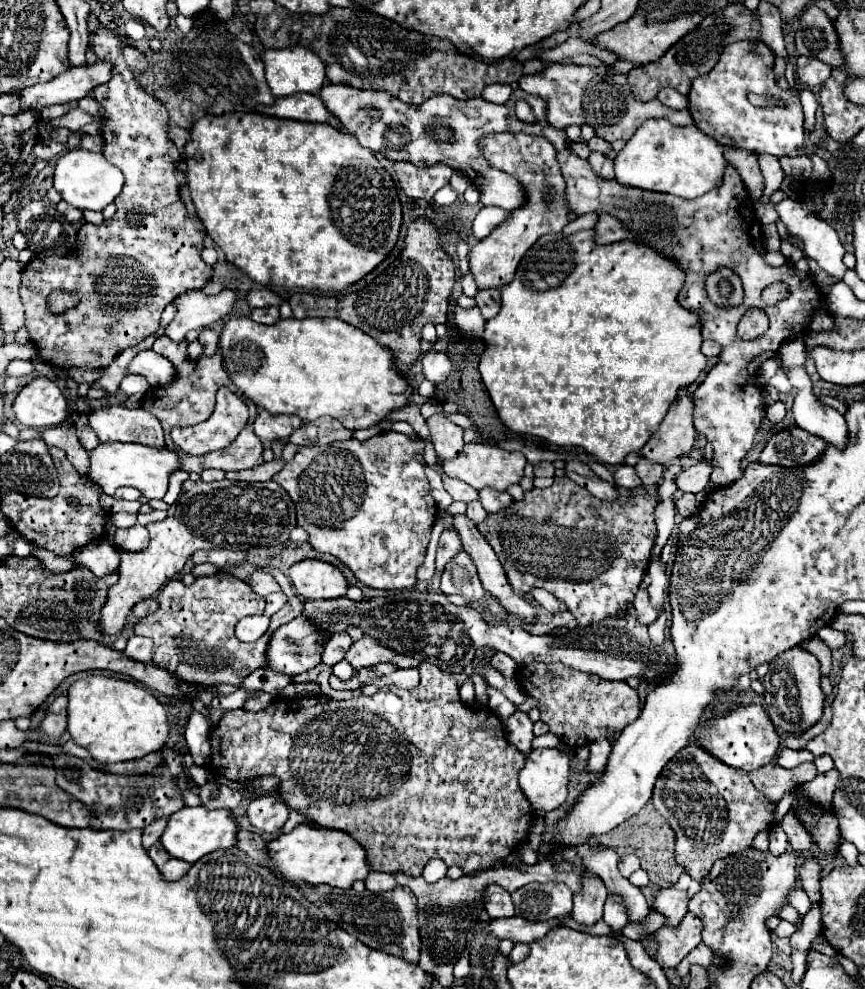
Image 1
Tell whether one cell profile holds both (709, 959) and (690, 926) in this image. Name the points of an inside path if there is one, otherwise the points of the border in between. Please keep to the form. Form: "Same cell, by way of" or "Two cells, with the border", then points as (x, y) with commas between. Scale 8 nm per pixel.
Two cells, with the border (675, 968), (702, 942)

